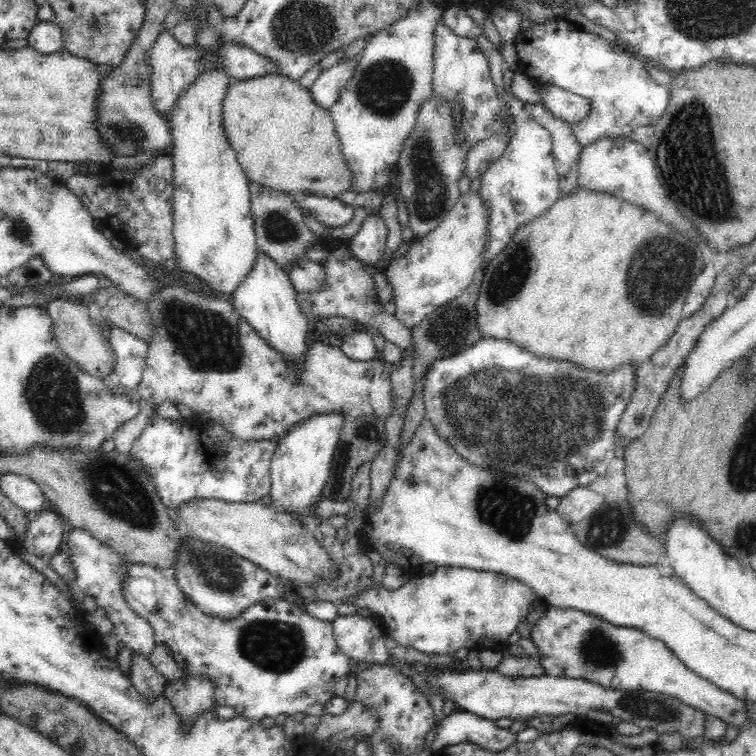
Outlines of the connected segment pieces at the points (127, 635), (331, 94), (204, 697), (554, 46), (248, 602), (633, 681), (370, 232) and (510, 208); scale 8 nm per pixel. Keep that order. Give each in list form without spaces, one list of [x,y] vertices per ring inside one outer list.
[[[70,529],[66,546],[68,546],[72,567],[76,571],[75,585],[85,595],[94,597],[98,607],[105,609],[108,619],[114,624],[114,630],[110,634],[102,635],[106,656],[111,660],[117,660],[122,646],[126,646],[131,653],[150,655],[157,646],[155,636],[151,625],[130,609],[122,595],[122,581],[126,578],[126,563],[121,556],[107,544],[95,539],[92,533],[86,529]]]
[[[362,53],[351,59],[344,56],[330,68],[321,70],[313,85],[308,88],[316,104],[330,112],[340,98],[341,90],[356,72],[360,60]]]
[[[186,677],[173,681],[166,685],[162,695],[168,697],[187,726],[192,726],[198,716],[204,716],[204,712],[214,706],[212,679],[208,677]]]
[[[551,17],[519,31],[514,40],[521,71],[535,82],[556,85],[590,101],[590,114],[570,129],[584,147],[600,138],[629,137],[639,126],[648,126],[664,115],[670,87],[654,81],[636,57],[599,35],[583,31],[565,17]]]
[[[182,537],[175,563],[169,570],[188,603],[212,618],[233,620],[261,600],[282,598],[282,582],[271,572],[233,554],[228,548],[196,537]]]
[[[544,606],[543,611],[542,617],[531,630],[531,640],[538,647],[537,658],[546,669],[546,675],[584,679],[610,690],[660,692],[668,697],[673,696],[704,714],[718,717],[728,725],[733,724],[740,729],[748,724],[748,708],[745,707],[745,701],[692,672],[664,645],[664,642],[648,636],[640,629],[618,627],[576,608]]]
[[[370,214],[350,241],[350,252],[364,265],[375,265],[382,258],[388,244],[388,228],[379,214]]]
[[[480,34],[476,43],[486,60],[490,69],[490,77],[494,88],[498,93],[502,105],[508,109],[508,113],[514,117],[514,136],[511,136],[506,150],[499,160],[496,160],[481,178],[478,193],[488,205],[488,228],[487,244],[484,248],[482,264],[487,264],[512,240],[512,234],[518,230],[520,225],[531,221],[546,209],[549,209],[554,201],[560,196],[559,177],[552,154],[551,135],[532,119],[528,111],[524,109],[524,103],[510,92],[504,90],[503,71],[504,58],[501,52],[484,35]]]

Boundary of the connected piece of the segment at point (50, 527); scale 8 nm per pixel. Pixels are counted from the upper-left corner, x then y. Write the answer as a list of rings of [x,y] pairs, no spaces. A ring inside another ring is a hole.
[[[42,510],[28,523],[25,536],[17,546],[42,558],[49,558],[62,544],[62,520],[54,511]]]

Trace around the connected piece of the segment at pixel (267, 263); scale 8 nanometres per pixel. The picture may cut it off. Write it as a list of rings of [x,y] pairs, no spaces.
[[[257,250],[251,271],[238,283],[233,292],[234,310],[264,339],[272,349],[282,353],[290,365],[299,365],[306,345],[307,318],[298,307],[295,288],[286,271],[270,259],[262,250]]]

